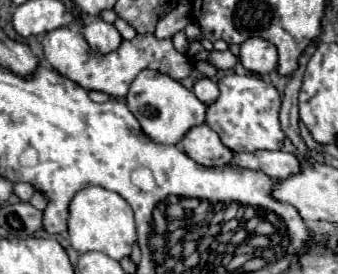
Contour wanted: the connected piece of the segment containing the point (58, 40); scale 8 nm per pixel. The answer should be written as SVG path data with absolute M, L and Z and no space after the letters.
M67 26L51 30L43 36L43 54L47 62L65 78L81 84L85 90L99 90L113 98L125 98L131 80L145 68L159 70L175 80L183 80L191 72L189 58L179 54L173 46L171 38L157 38L155 34L139 34L133 40L123 40L123 44L111 54L97 54L89 48L85 36Z

